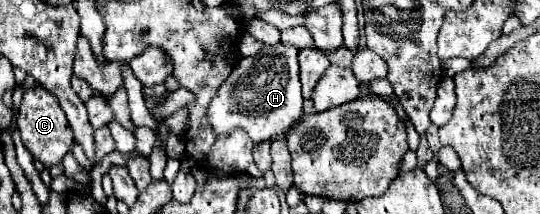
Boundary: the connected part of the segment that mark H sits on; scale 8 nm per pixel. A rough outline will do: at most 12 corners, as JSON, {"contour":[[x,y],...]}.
{"contour":[[297,48],[247,58],[207,108],[215,136],[255,144],[303,116]]}

